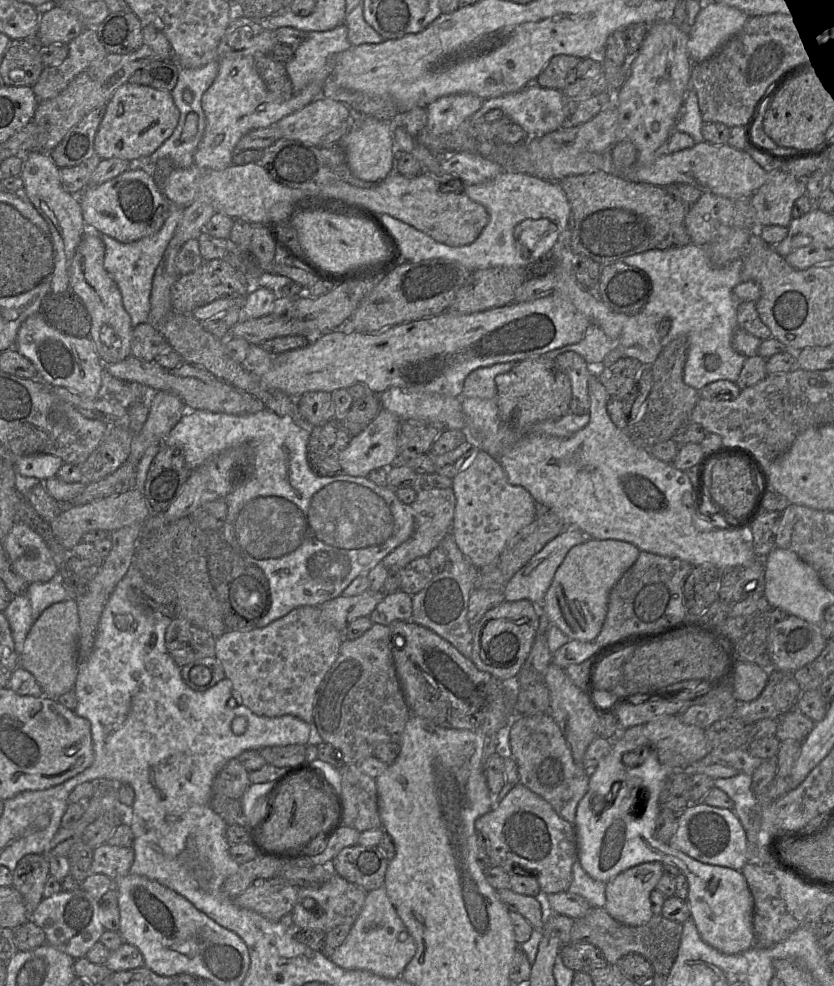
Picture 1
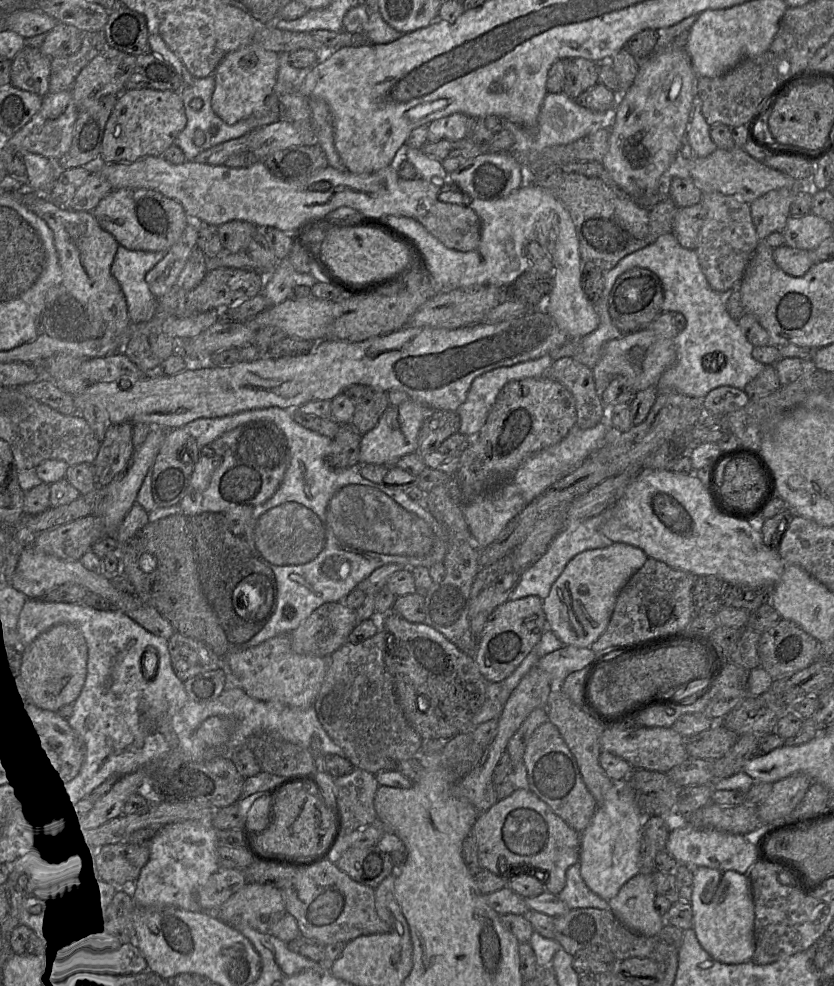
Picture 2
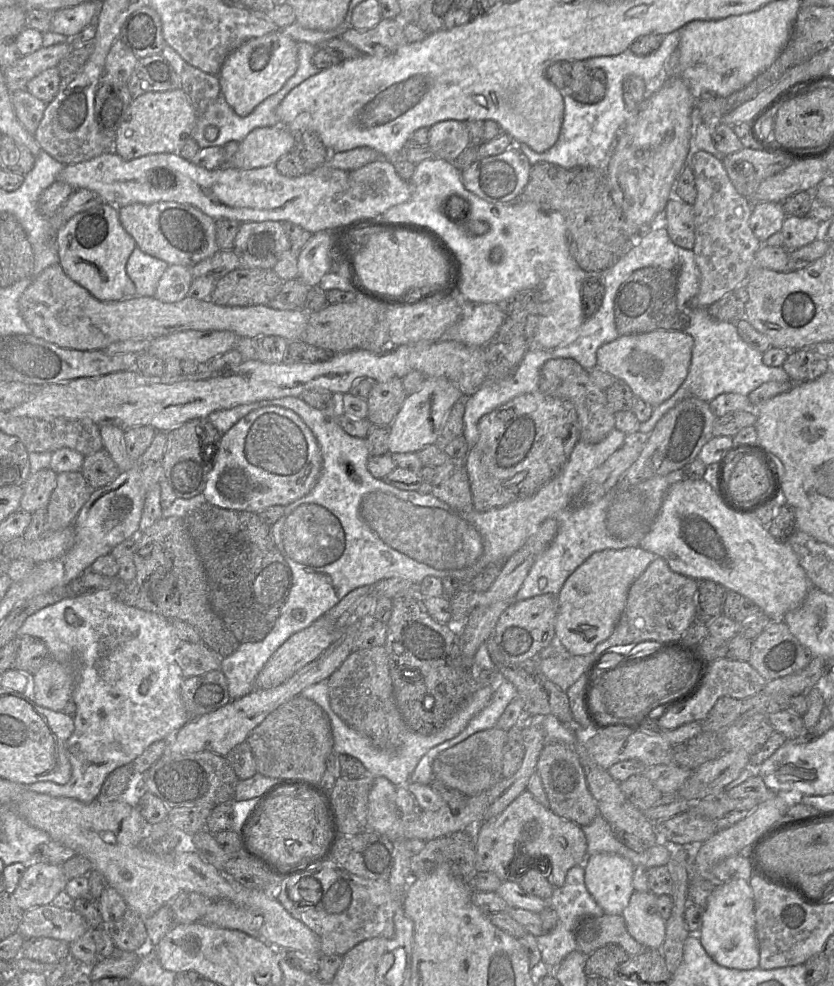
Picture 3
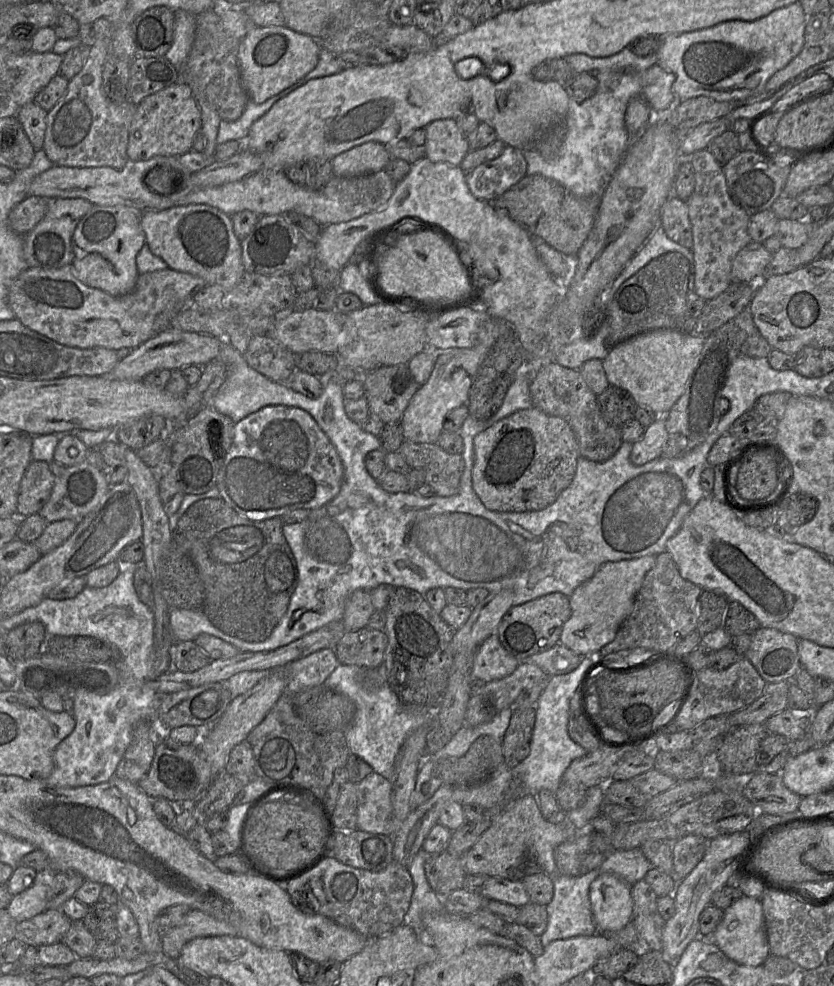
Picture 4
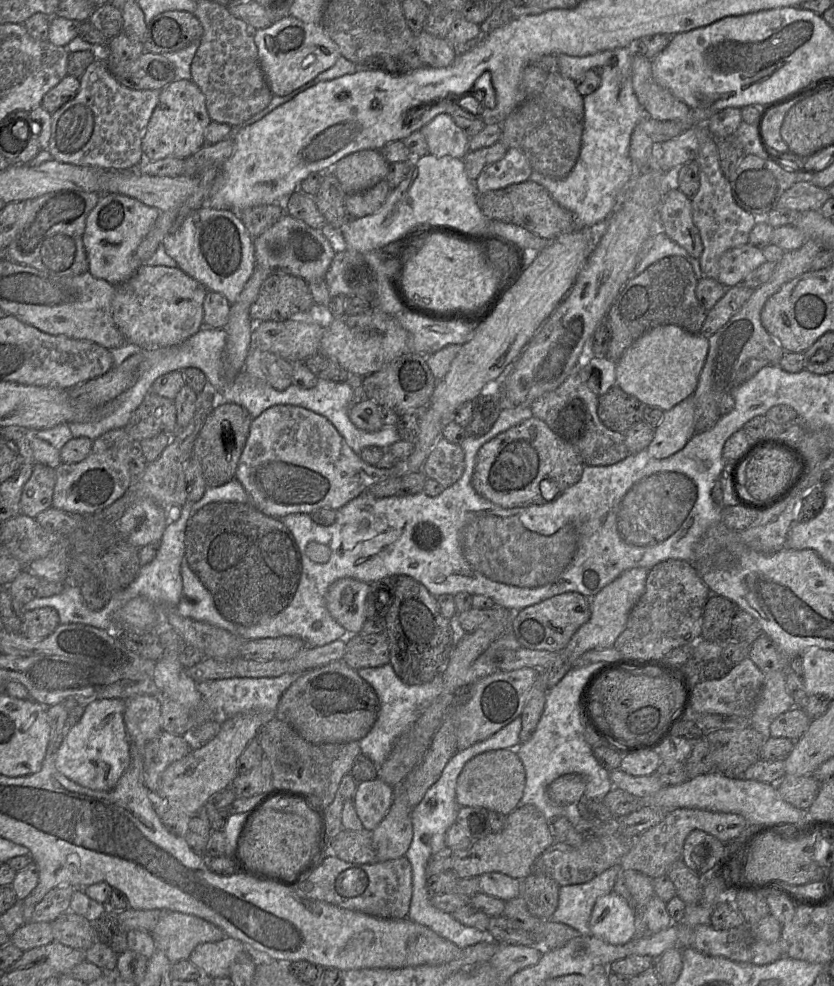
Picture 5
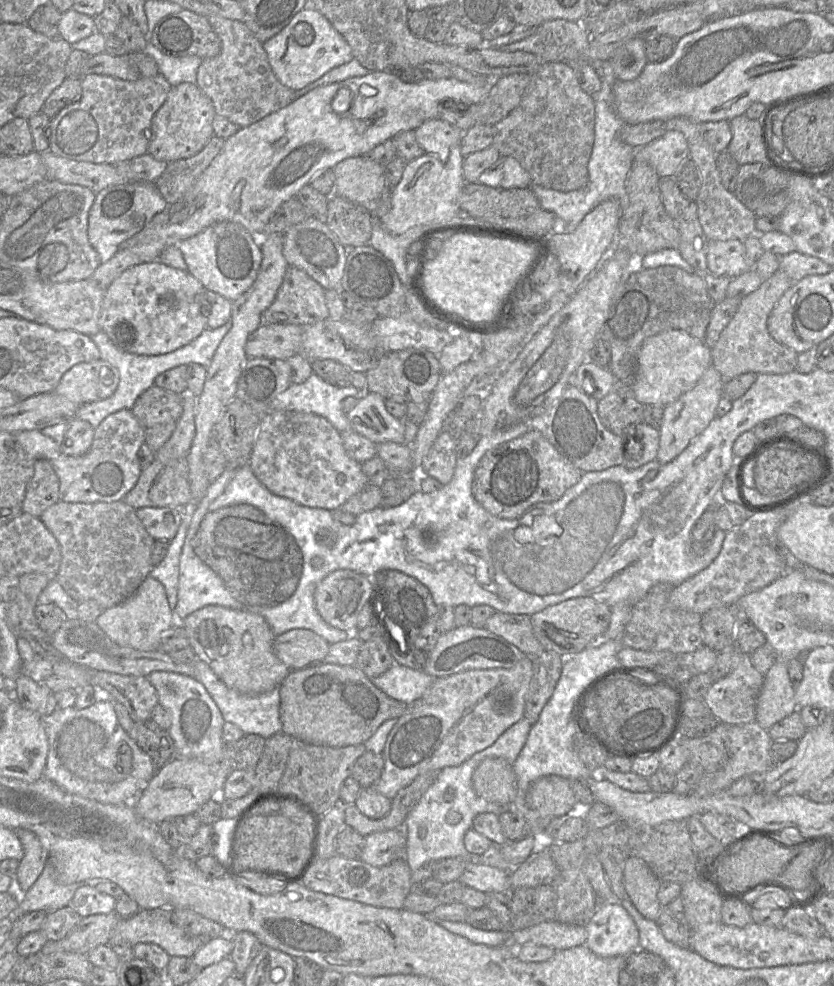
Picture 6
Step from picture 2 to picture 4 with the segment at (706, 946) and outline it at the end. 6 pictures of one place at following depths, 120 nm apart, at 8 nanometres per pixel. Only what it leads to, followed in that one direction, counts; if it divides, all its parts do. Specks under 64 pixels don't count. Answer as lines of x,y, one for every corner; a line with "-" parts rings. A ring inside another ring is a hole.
743,895
735,901
728,908
723,910
723,917
719,924
716,926
710,937
702,937
709,939
714,943
723,954
730,960
745,966
760,966
763,965
768,956
770,955
769,945
765,930
764,915
760,900
754,899

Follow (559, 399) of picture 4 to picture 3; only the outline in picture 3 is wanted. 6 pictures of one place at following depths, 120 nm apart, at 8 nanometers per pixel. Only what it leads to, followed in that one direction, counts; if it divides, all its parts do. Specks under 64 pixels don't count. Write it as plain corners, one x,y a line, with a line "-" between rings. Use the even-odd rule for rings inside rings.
573,359
548,360
539,373
539,391
568,400
574,405
579,421
579,440
584,443
599,443
615,428
615,412
607,402
605,391
598,388
589,372

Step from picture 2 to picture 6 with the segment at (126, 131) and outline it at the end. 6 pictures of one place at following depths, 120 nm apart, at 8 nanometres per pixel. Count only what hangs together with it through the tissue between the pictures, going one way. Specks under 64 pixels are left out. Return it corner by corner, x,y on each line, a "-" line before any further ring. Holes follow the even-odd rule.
186,82
172,87
164,104
152,118
147,153
167,163
196,155
214,136
215,116
213,102
196,84

